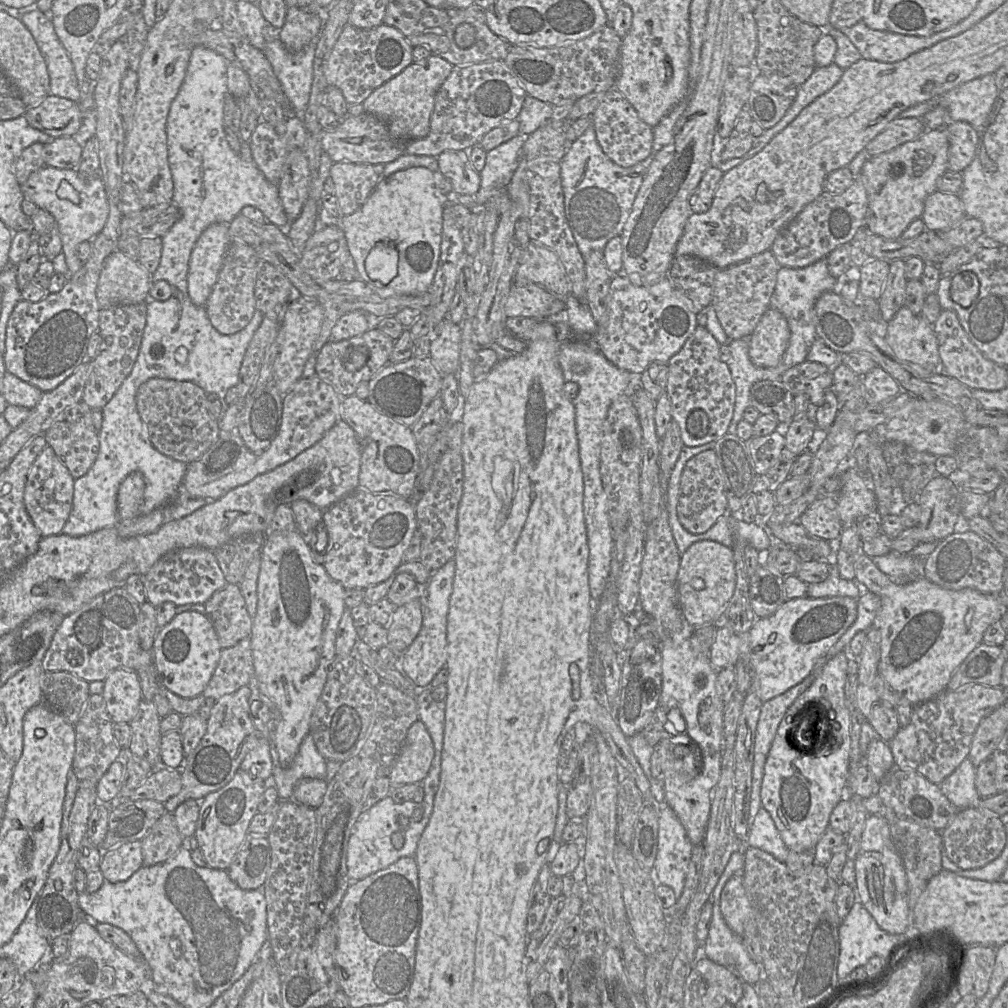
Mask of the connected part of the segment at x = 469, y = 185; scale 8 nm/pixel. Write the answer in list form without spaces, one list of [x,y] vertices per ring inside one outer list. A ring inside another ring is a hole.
[[[446,150],[437,156],[441,173],[451,181],[452,190],[458,194],[475,195],[480,189],[480,174],[472,167],[467,150]]]

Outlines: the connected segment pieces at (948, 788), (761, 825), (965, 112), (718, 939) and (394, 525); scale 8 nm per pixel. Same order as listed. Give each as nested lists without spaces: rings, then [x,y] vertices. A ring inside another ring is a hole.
[[[967,757],[941,783],[939,787],[958,809],[978,806],[981,799],[975,786],[976,767]]]
[[[761,807],[746,838],[748,847],[761,849],[780,862],[785,863],[789,848],[784,844],[769,812]]]
[[[986,74],[949,90],[936,100],[909,107],[897,118],[922,118],[933,107],[940,105],[946,109],[949,121],[966,122],[979,129],[987,121],[998,95],[994,75]]]
[[[713,907],[704,954],[708,959],[727,968],[743,982],[756,985],[762,978],[761,965],[751,959],[742,939],[725,922],[720,908]]]
[[[361,488],[324,510],[322,523],[327,543],[323,566],[329,577],[340,583],[344,589],[366,589],[387,580],[403,563],[402,556],[417,530],[415,506],[410,499],[393,494],[373,494]]]

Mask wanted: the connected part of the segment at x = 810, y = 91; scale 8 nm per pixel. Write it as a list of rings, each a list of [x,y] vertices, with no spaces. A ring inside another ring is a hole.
[[[834,62],[826,67],[816,67],[810,77],[798,87],[797,96],[782,119],[772,128],[757,137],[754,150],[744,156],[744,161],[760,152],[772,138],[788,126],[798,114],[818,97],[832,89],[840,80],[844,70]]]

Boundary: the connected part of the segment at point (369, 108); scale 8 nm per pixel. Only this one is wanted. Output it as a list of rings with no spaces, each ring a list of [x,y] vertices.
[[[434,54],[423,62],[413,62],[375,89],[362,103],[364,111],[380,118],[396,139],[424,138],[430,130],[430,118],[436,94],[453,67],[447,60]]]

